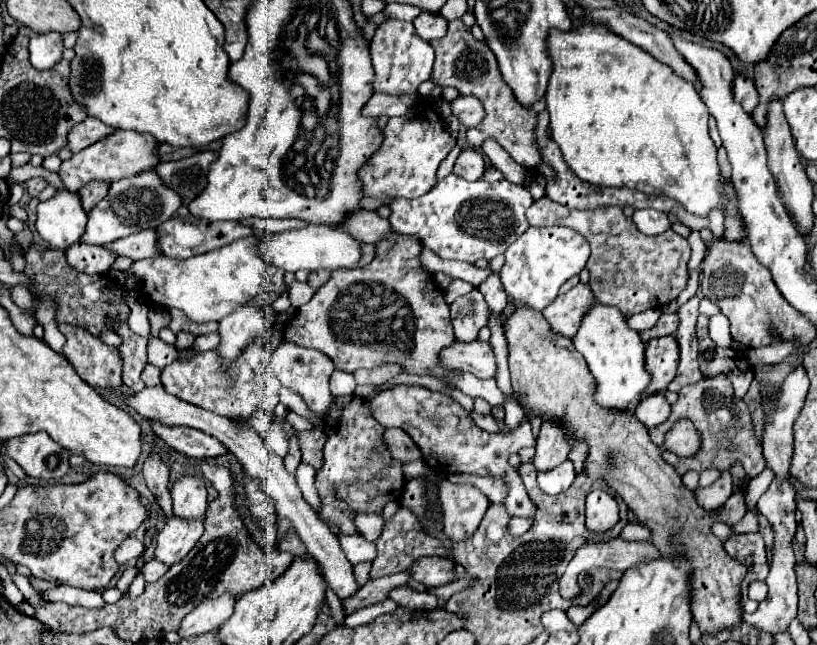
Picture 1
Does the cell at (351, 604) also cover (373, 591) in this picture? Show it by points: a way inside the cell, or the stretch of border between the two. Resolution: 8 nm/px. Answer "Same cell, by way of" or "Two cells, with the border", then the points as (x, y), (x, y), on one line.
Same cell, by way of (368, 600)

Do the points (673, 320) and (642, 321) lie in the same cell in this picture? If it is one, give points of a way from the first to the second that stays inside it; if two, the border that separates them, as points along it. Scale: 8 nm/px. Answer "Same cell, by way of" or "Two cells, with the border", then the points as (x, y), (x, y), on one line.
Two cells, with the border (640, 334), (643, 331), (648, 331), (649, 329), (655, 327), (655, 325), (660, 321), (662, 314)

